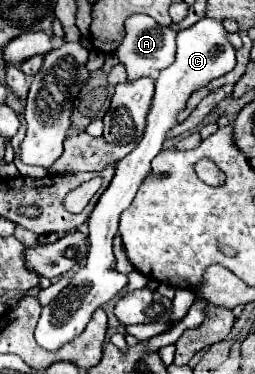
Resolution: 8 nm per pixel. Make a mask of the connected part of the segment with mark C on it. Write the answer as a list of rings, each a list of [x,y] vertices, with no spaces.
[[[204,17],[192,27],[178,31],[176,45],[178,45],[176,61],[170,67],[162,69],[160,77],[156,79],[156,93],[154,93],[152,107],[146,117],[146,131],[144,131],[142,141],[132,153],[128,153],[124,159],[116,163],[114,179],[110,181],[108,189],[102,193],[94,211],[90,213],[90,219],[88,219],[90,249],[88,249],[86,265],[72,277],[72,283],[66,289],[62,289],[60,295],[50,305],[42,309],[40,321],[36,325],[36,341],[40,347],[48,351],[56,351],[62,345],[80,337],[92,313],[98,307],[102,307],[106,301],[116,297],[128,285],[128,277],[116,271],[116,259],[113,253],[113,239],[118,231],[118,217],[132,203],[140,181],[146,177],[150,169],[152,159],[162,151],[162,143],[168,131],[178,125],[176,117],[186,107],[186,101],[190,99],[190,95],[198,91],[200,87],[208,85],[212,79],[226,75],[236,65],[236,49],[228,41],[228,31],[224,29],[222,19]]]

